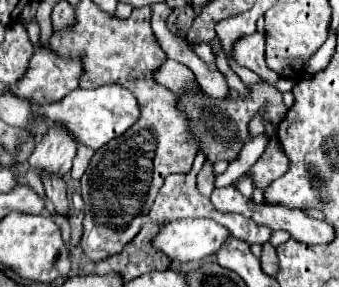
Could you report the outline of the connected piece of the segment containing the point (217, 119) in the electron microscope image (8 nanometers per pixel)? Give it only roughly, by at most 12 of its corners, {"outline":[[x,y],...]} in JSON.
{"outline":[[268,85],[250,97],[208,95],[180,103],[210,161],[234,161],[250,117],[266,107],[279,124],[286,105]]}

